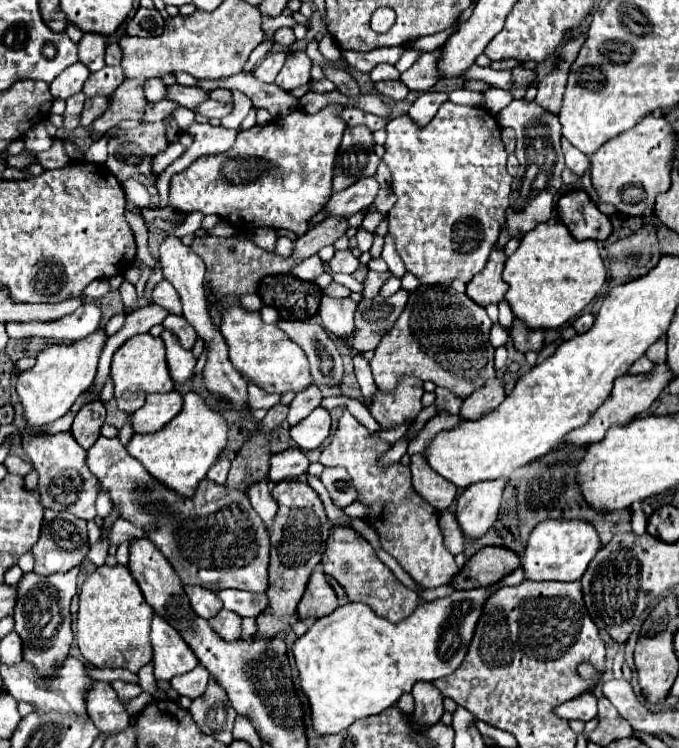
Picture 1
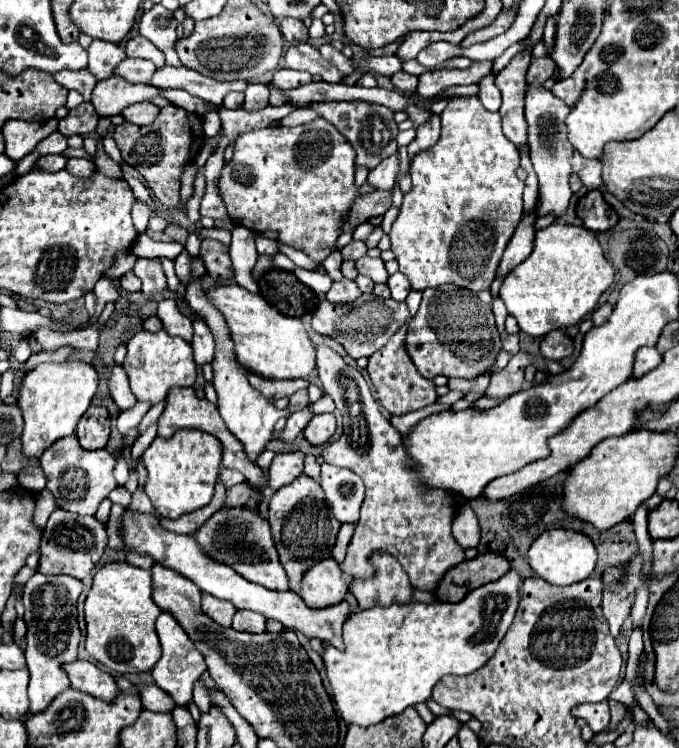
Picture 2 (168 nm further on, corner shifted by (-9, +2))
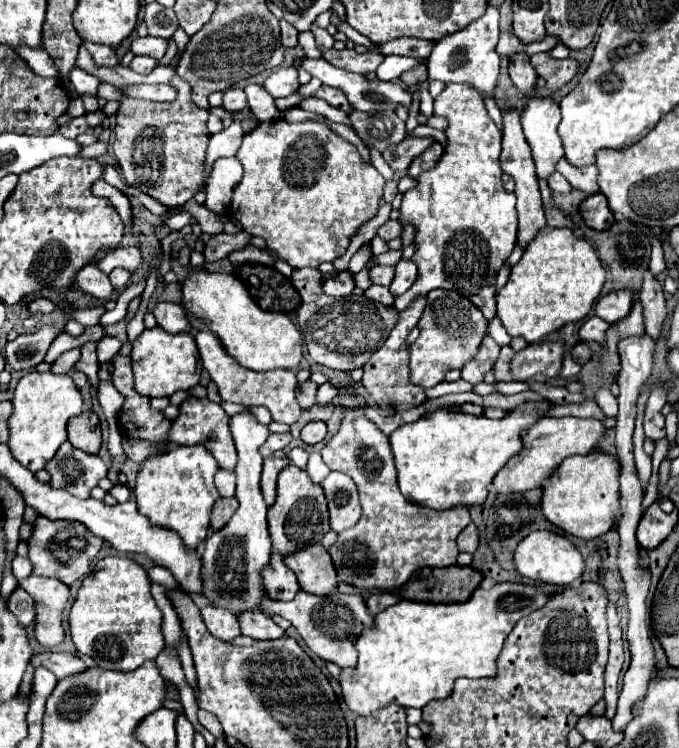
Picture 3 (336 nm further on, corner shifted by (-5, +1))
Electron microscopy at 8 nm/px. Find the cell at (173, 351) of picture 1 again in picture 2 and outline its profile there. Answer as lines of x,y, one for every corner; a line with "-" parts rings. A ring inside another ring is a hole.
167,299
167,301
161,301
159,303
159,309
157,309
157,317
161,319
163,327
167,333
171,335
177,335
185,341
191,341
193,337
193,327
191,327
191,317
183,315
177,305
175,305
175,299

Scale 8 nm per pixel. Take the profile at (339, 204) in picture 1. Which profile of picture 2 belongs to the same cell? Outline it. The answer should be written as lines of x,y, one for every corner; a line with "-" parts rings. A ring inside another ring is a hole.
391,155
387,159
383,159
375,169
369,171
367,183
377,189
377,191
389,191
395,183
395,175
397,175
397,155

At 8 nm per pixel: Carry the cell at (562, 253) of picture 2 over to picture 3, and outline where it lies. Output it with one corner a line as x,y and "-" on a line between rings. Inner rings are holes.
545,226
527,244
523,258
511,268
511,276
509,276
507,284
497,292
497,314
511,338
521,336
529,344
533,344
533,342
543,340
547,334
555,332
563,324
579,322
581,318
585,318
591,312
595,300
599,298
603,284
605,284
605,268
603,268
597,252
593,250
593,246
587,240
575,238
571,228

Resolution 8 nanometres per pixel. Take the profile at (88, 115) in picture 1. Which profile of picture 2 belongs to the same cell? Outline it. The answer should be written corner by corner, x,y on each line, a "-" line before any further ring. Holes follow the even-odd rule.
109,77
105,81
99,81
91,103
95,105
95,111
99,117
113,117
119,115
125,107
141,101
151,101
153,97
161,95
159,87
151,85
131,85
121,77

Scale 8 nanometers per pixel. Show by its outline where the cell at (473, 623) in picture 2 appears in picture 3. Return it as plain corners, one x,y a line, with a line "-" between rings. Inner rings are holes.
501,582
489,590
477,588
467,602
457,604
425,604
399,600
395,606
379,612
375,616
375,628
367,628
355,640
359,664
355,670
343,670
339,682
347,706
361,716
369,716
371,712
393,702
399,706
423,708
431,700
443,700
451,696
457,678
495,678
495,662
505,638
523,616
543,608
547,600
549,594
541,592
537,586
515,582

